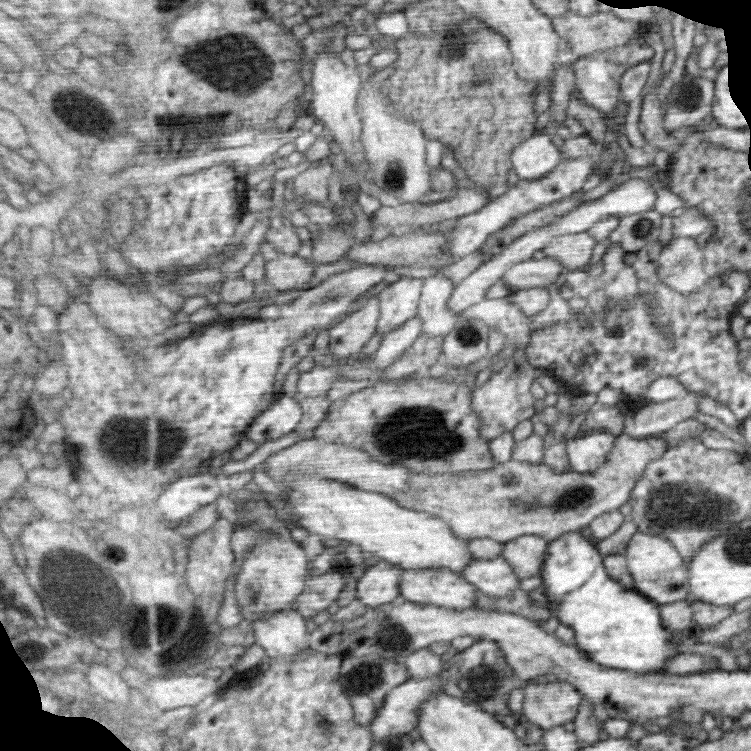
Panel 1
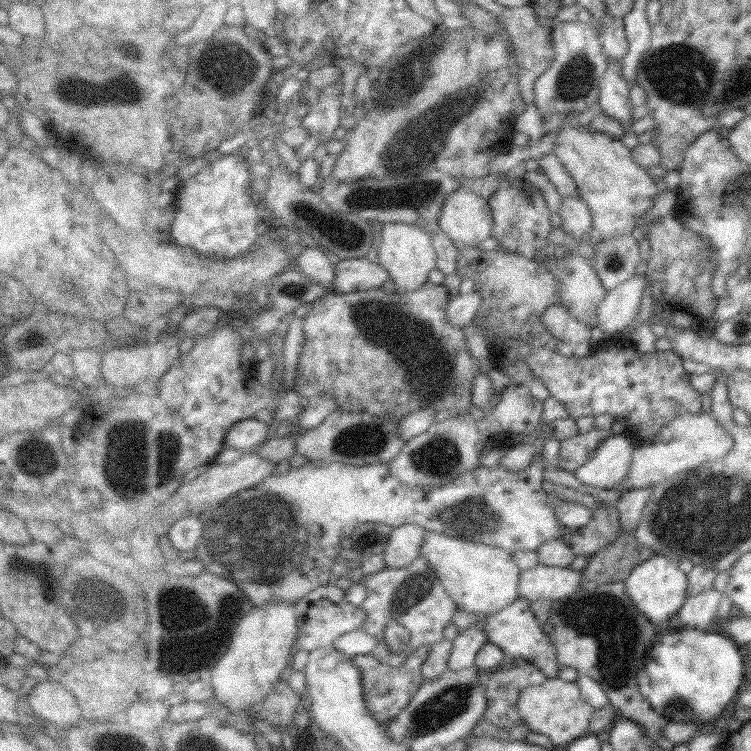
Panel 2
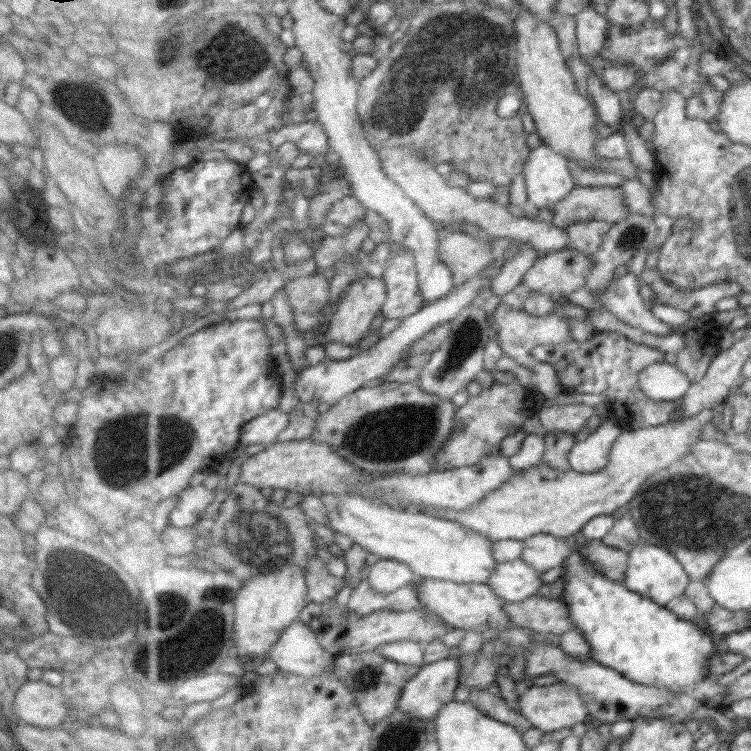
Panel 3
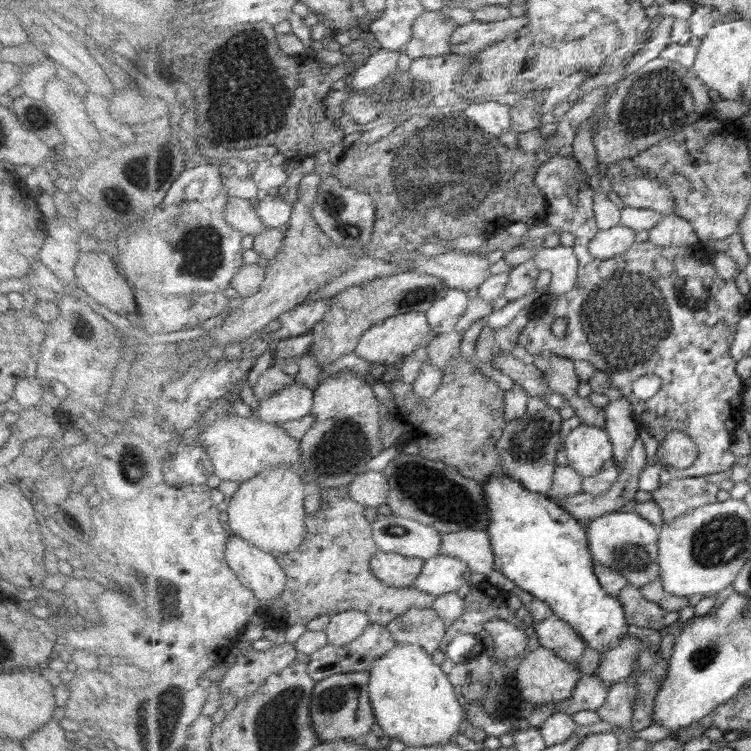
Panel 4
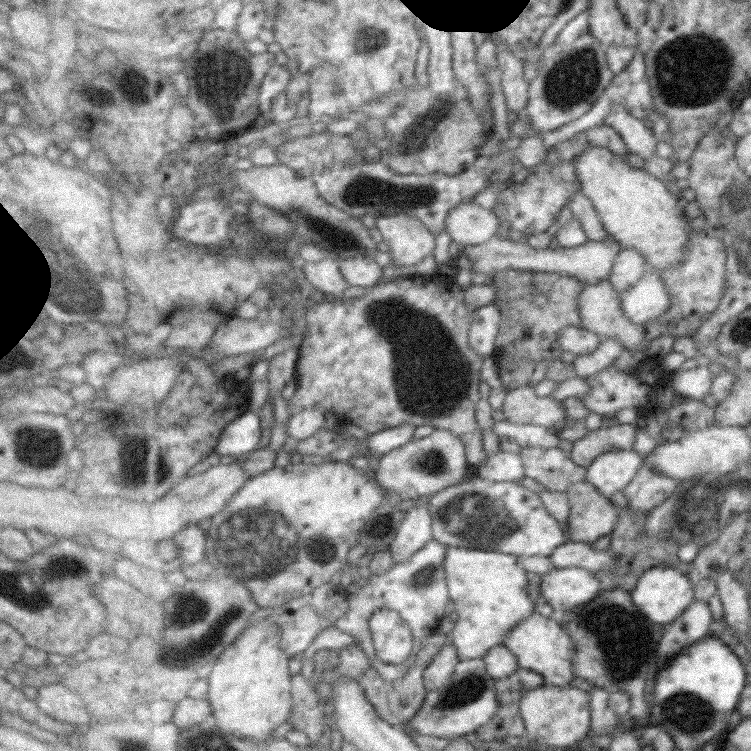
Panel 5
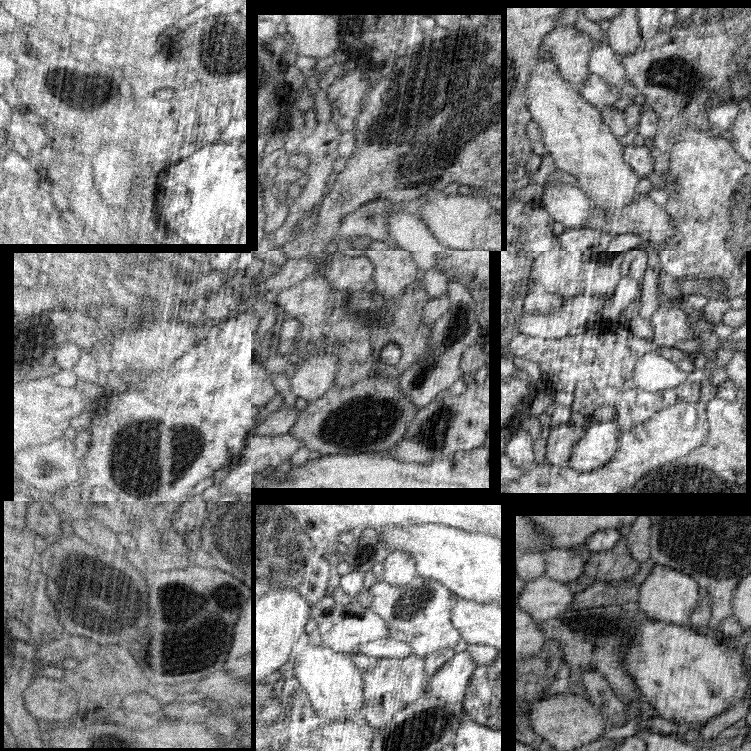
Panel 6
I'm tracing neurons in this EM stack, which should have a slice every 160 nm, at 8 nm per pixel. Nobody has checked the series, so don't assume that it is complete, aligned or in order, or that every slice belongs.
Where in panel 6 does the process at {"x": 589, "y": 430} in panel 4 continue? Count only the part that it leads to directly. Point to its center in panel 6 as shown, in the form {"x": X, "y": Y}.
{"x": 597, "y": 449}

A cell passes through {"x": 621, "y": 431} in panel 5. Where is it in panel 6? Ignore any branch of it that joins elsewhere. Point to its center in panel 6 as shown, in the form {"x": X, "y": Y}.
{"x": 559, "y": 448}

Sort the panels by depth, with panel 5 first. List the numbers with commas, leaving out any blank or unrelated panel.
5, 2, 6, 3, 1, 4

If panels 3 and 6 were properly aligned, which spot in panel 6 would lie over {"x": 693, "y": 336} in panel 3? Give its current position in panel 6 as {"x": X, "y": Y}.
{"x": 687, "y": 328}

